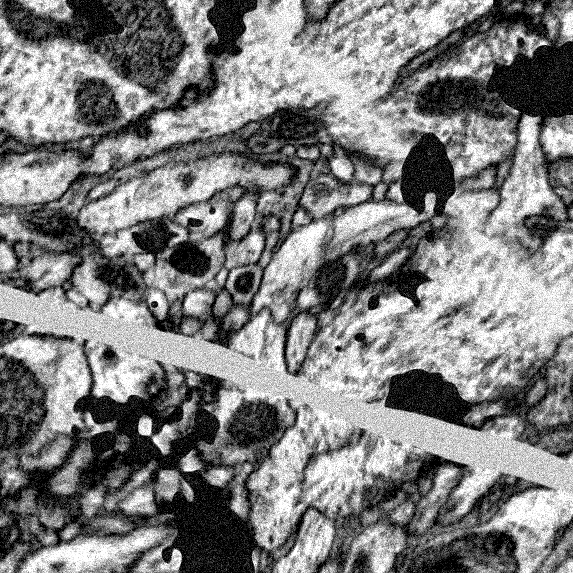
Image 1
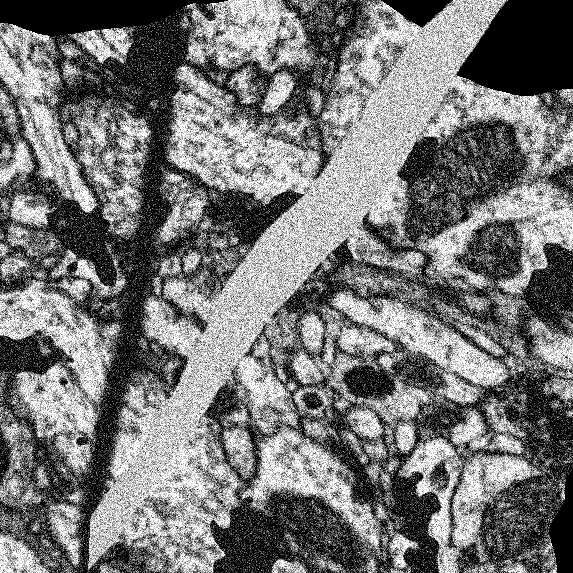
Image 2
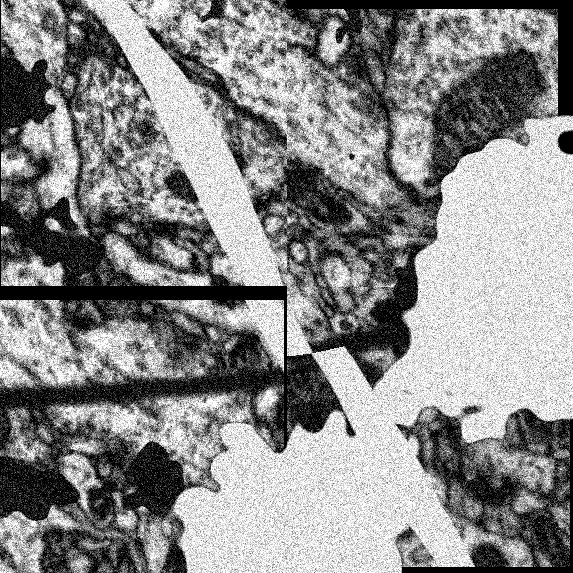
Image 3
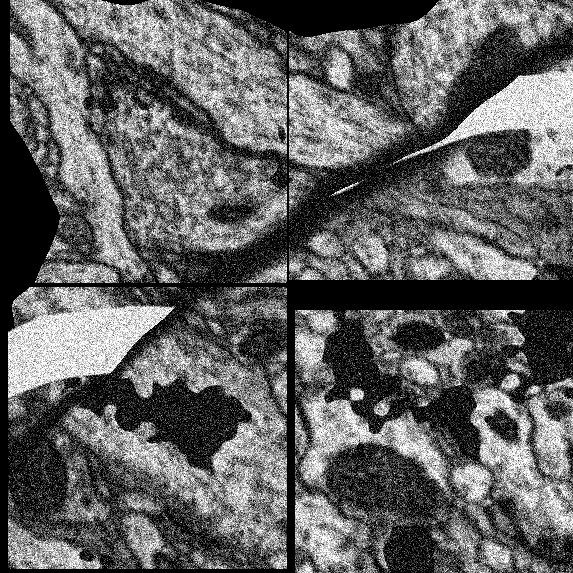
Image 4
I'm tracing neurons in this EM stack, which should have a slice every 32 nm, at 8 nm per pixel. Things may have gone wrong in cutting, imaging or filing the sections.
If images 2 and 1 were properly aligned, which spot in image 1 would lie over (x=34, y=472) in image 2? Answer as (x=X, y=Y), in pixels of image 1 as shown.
(x=543, y=390)

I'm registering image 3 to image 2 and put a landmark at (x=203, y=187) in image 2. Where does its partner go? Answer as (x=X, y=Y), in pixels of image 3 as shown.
(x=284, y=141)

